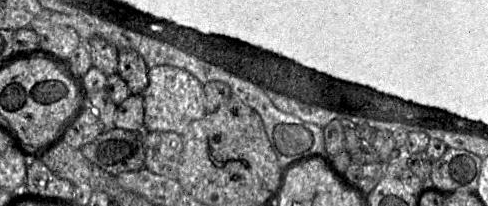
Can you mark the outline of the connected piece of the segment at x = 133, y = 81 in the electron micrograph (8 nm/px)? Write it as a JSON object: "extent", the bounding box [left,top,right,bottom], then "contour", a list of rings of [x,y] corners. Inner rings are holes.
{"extent":[118,50,148,95],"contour":[[[120,50],[118,74],[127,84],[130,93],[142,95],[148,86],[148,70],[143,58],[135,51]]]}

